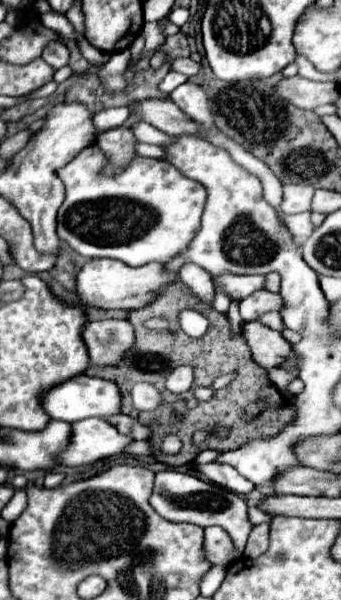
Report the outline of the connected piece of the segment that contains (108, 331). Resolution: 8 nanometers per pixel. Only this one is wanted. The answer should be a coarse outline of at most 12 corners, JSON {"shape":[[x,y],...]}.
{"shape":[[129,320],[87,322],[91,364],[115,366],[135,346]]}

